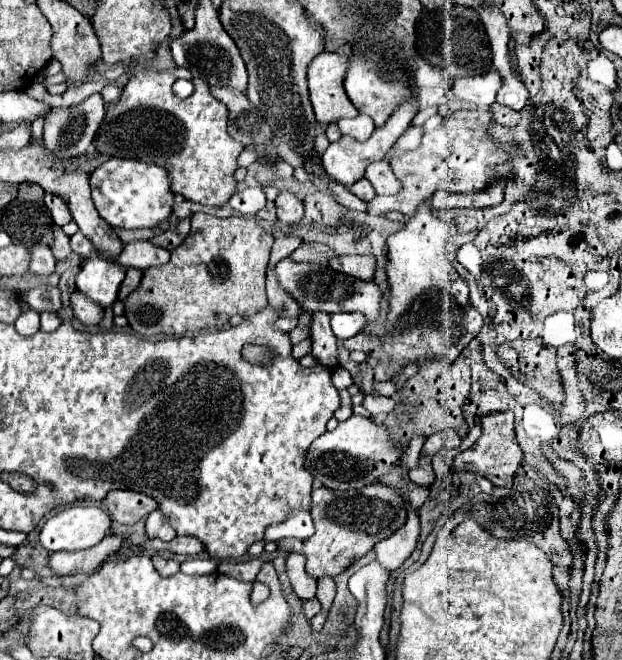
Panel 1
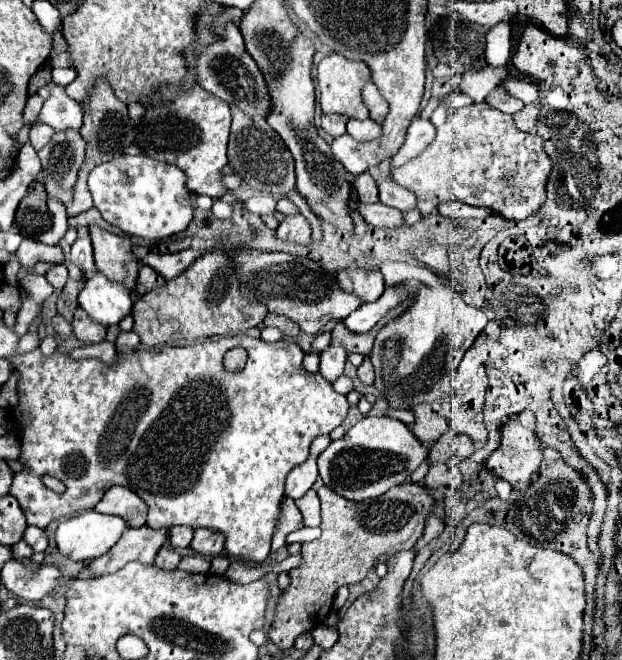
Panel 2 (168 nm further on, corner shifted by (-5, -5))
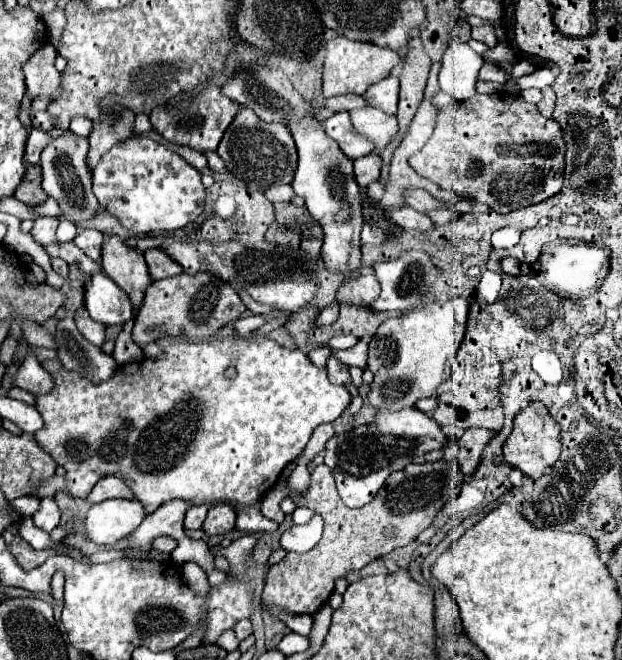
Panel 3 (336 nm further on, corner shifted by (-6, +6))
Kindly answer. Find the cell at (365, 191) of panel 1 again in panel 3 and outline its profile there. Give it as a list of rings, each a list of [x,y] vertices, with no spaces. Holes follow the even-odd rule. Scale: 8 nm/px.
[[[378,154],[358,158],[354,162],[354,176],[356,176],[358,186],[366,188],[368,184],[376,182],[380,178],[380,166],[382,166],[382,160],[380,160]]]

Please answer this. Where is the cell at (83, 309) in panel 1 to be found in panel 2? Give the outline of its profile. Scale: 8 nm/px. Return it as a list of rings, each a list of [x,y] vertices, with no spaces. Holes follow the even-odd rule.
[[[79,307],[75,311],[75,319],[73,319],[73,335],[83,341],[83,343],[101,343],[105,339],[107,329],[95,321],[89,319],[89,315]]]

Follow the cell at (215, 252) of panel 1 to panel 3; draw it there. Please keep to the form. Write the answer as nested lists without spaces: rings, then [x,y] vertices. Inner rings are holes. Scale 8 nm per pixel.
[[[212,272],[198,274],[178,274],[166,280],[152,282],[144,294],[144,302],[136,312],[132,340],[138,346],[148,342],[156,342],[160,338],[186,338],[186,340],[202,340],[214,336],[228,322],[238,320],[246,312],[244,302],[238,292],[226,284],[222,278],[218,280]]]

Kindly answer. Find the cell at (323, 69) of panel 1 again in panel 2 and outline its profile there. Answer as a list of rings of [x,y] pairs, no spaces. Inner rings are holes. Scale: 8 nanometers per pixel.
[[[339,53],[327,55],[319,65],[317,65],[317,83],[319,83],[319,105],[323,113],[343,113],[353,119],[365,119],[369,117],[369,111],[365,113],[365,103],[361,99],[361,89],[363,85],[371,81],[371,71],[365,63],[361,61],[351,61],[345,59]]]

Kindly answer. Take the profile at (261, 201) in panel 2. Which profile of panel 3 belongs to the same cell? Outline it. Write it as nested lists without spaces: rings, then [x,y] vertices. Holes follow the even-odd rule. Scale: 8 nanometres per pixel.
[[[270,186],[264,196],[270,200],[270,202],[288,202],[294,198],[294,190],[292,186]]]

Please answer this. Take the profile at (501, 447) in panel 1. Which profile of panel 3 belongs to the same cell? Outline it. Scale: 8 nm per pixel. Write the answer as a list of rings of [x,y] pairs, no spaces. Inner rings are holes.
[[[530,402],[524,410],[518,412],[518,416],[514,418],[514,430],[508,436],[506,444],[502,446],[502,456],[512,468],[522,470],[530,478],[540,478],[544,468],[552,466],[558,460],[560,428],[542,402]]]

